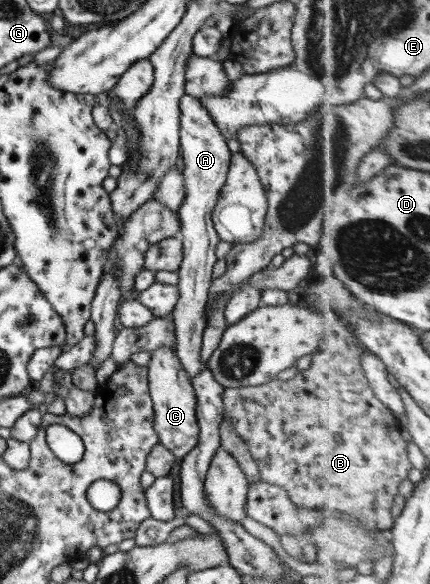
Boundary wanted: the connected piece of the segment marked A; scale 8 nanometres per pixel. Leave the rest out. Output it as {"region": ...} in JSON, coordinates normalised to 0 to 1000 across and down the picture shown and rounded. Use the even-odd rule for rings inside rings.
{"region":[[[430,161],[416,168],[416,178],[419,277],[426,277],[426,303],[430,303],[430,342],[414,360],[421,373],[416,406],[426,418],[426,445],[412,462],[416,473],[412,493],[419,505],[400,539],[409,574],[409,606],[435,644],[453,649],[481,630],[465,604],[470,574],[481,558],[477,524],[486,519],[481,514],[486,514],[498,452],[507,445],[500,438],[500,423],[512,408],[493,378],[493,363],[505,349],[509,329],[523,315],[540,262],[463,168]]]}

